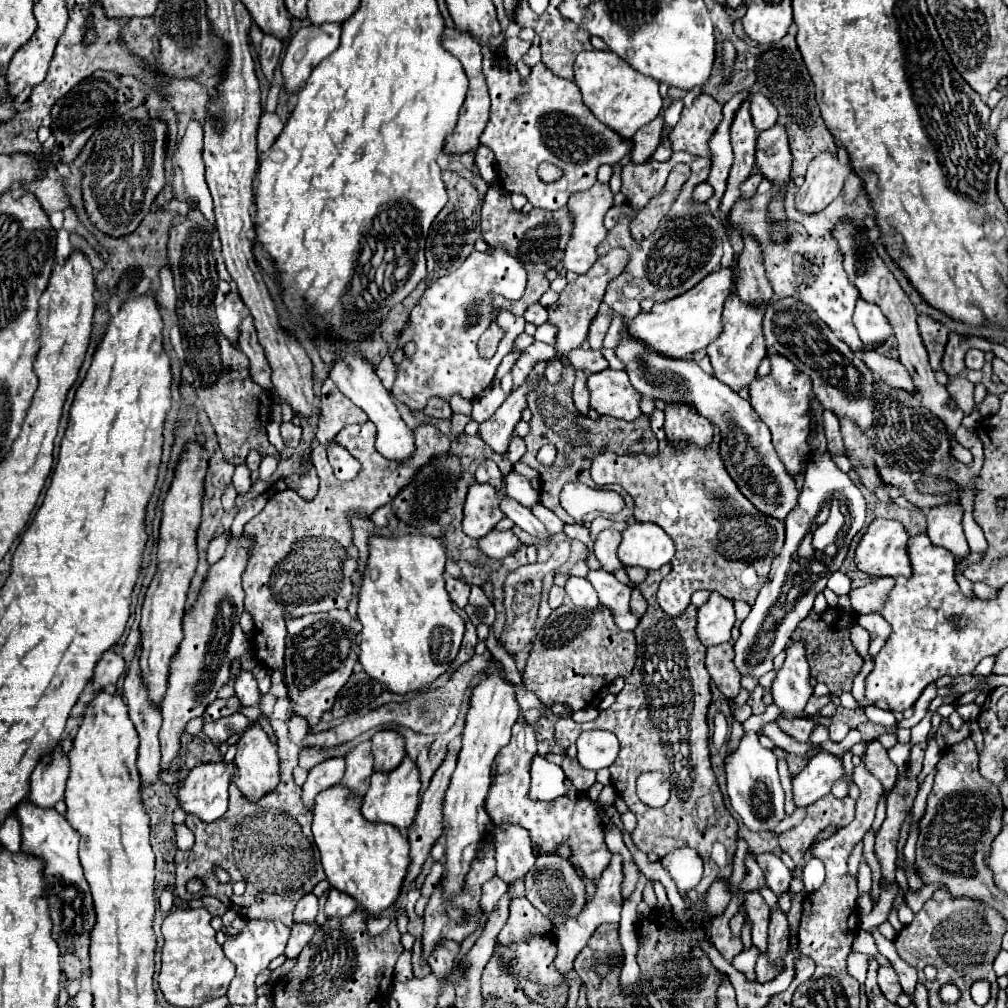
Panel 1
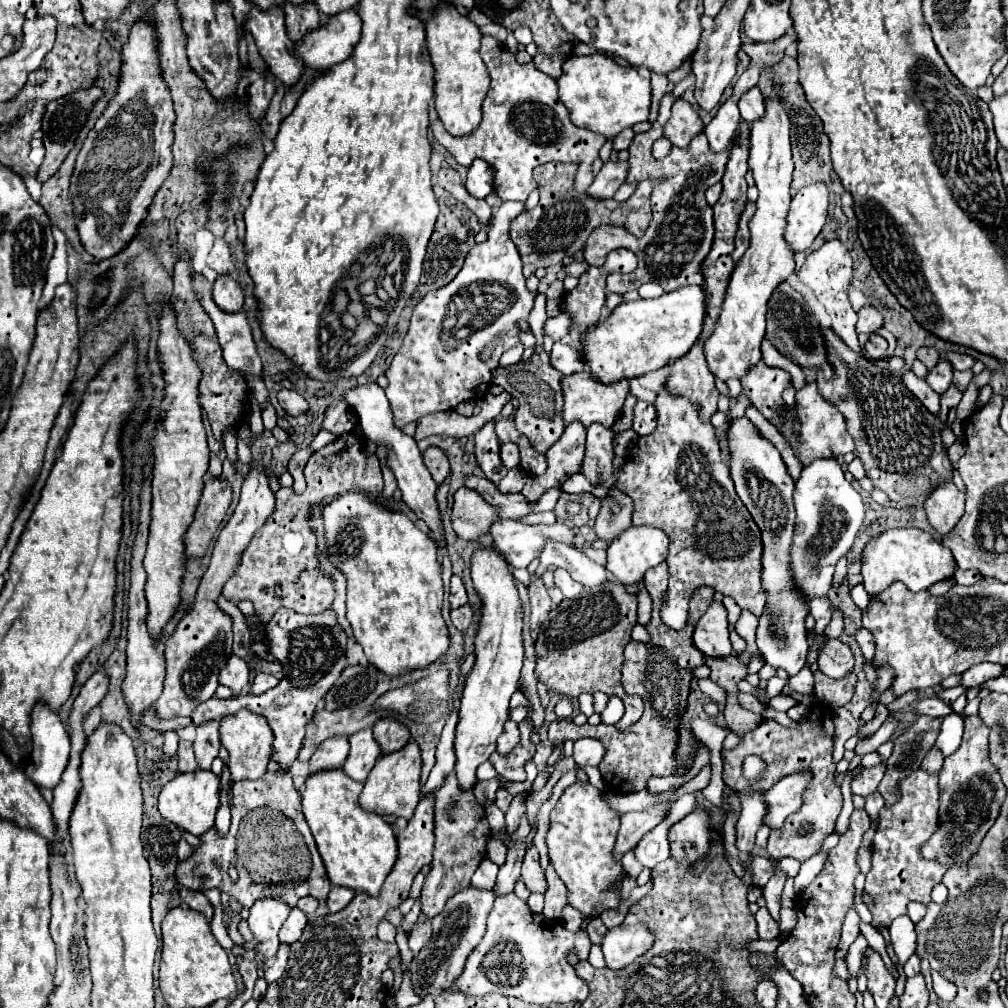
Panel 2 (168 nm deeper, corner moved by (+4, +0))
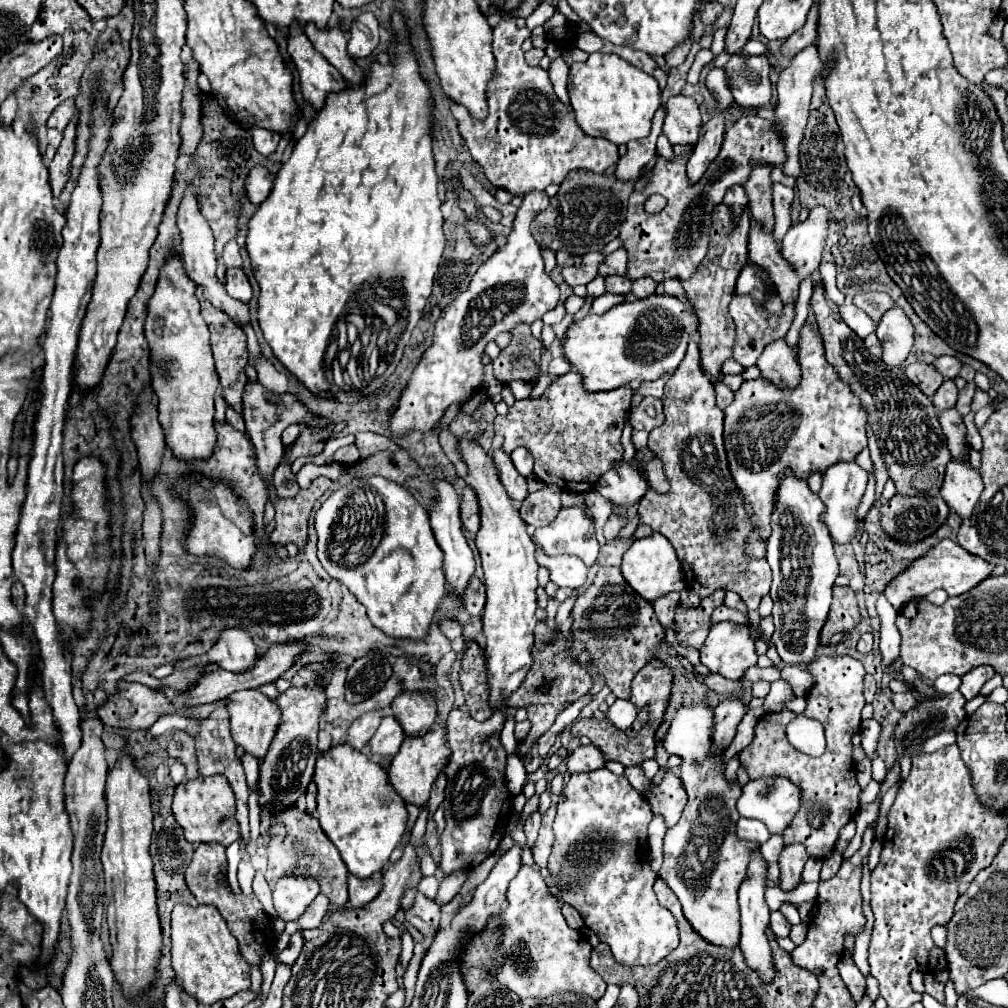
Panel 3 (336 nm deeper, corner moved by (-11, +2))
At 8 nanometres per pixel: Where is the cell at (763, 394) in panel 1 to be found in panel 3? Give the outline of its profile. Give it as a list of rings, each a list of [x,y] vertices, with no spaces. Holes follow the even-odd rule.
[[[783,338],[767,344],[767,348],[757,360],[757,366],[761,368],[761,376],[765,376],[775,384],[783,386],[799,384],[801,366],[797,362],[793,348]]]

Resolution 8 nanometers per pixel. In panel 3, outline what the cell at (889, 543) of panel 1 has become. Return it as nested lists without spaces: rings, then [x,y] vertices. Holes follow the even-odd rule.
[[[943,540],[939,542],[931,552],[927,552],[927,556],[915,560],[911,564],[911,568],[907,568],[907,572],[901,572],[885,590],[887,600],[891,602],[891,606],[901,612],[901,608],[915,600],[915,598],[925,598],[929,592],[943,588],[949,596],[959,596],[969,592],[971,588],[975,588],[979,582],[983,582],[985,578],[991,576],[993,572],[993,564],[987,564],[985,560],[979,560],[977,556],[971,556],[967,550],[963,550],[957,542],[951,540]]]

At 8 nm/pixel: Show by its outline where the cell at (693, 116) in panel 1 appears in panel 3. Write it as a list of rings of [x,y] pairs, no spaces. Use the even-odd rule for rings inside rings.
[[[673,96],[665,104],[667,118],[663,134],[671,144],[695,144],[701,128],[699,106],[693,98]]]

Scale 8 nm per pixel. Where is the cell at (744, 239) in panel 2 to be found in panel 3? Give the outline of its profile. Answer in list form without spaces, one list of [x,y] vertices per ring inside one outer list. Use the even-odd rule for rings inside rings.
[[[755,164],[751,176],[745,182],[745,192],[749,198],[749,210],[755,220],[761,220],[767,230],[773,228],[773,206],[771,206],[771,164]]]

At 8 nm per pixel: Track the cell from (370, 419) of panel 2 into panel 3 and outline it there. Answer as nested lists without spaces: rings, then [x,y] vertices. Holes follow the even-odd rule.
[[[435,480],[433,484],[439,492],[439,498],[435,500],[433,510],[429,512],[431,514],[431,528],[433,528],[433,534],[435,534],[435,540],[437,540],[439,548],[445,554],[443,572],[445,572],[445,580],[447,580],[447,586],[449,586],[449,596],[463,606],[463,592],[465,592],[465,588],[467,588],[467,584],[469,584],[469,580],[475,572],[475,560],[473,560],[473,552],[471,552],[463,532],[461,532],[463,526],[461,526],[461,520],[459,520],[459,496],[457,496],[455,488],[445,480]]]

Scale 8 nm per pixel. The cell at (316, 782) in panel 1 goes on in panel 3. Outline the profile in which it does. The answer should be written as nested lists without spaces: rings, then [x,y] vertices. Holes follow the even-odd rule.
[[[383,708],[365,712],[363,716],[359,716],[359,718],[351,724],[351,728],[349,728],[347,744],[351,744],[353,748],[361,750],[361,748],[371,740],[371,736],[375,734],[375,730],[379,728],[383,716],[385,716],[385,710],[383,710]]]

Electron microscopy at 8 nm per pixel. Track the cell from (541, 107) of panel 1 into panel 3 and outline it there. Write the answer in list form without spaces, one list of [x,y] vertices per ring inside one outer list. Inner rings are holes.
[[[501,18],[493,28],[493,56],[495,56],[495,72],[491,82],[487,84],[487,106],[489,114],[481,122],[469,114],[469,110],[461,104],[451,104],[451,112],[459,122],[459,132],[465,136],[465,144],[469,146],[471,156],[481,164],[487,180],[503,190],[509,190],[513,196],[525,196],[531,190],[545,190],[549,184],[561,184],[565,176],[577,168],[591,170],[595,174],[605,174],[605,170],[619,160],[615,144],[607,144],[607,140],[597,140],[587,136],[577,124],[573,112],[567,112],[565,106],[553,92],[549,74],[539,66],[529,66],[523,58],[521,44],[531,36],[529,28],[519,28],[515,18]]]

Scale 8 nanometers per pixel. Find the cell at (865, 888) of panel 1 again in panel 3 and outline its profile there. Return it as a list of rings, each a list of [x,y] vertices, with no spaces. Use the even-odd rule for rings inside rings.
[[[843,956],[839,960],[839,972],[841,972],[841,978],[853,998],[855,1004],[861,1002],[863,994],[865,994],[865,976],[859,972],[859,968],[853,964],[851,956]]]

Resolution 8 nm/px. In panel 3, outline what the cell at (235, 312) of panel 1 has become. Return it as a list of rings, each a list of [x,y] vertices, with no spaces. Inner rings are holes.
[[[227,268],[225,278],[227,278],[227,284],[225,284],[227,294],[229,294],[231,298],[247,304],[247,302],[251,300],[253,290],[251,290],[251,284],[249,284],[247,276],[243,274],[243,270],[241,270],[241,268]]]

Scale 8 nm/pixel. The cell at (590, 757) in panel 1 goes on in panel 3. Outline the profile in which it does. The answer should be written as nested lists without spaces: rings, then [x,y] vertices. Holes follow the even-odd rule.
[[[579,746],[577,750],[573,750],[567,758],[567,770],[569,774],[575,774],[575,772],[589,772],[589,770],[595,770],[595,768],[603,768],[605,766],[605,760],[603,760],[603,754],[593,746]]]

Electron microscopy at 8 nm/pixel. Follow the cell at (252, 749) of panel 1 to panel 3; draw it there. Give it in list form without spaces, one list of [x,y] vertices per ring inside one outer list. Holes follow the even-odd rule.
[[[243,690],[227,698],[227,708],[231,714],[231,734],[235,744],[261,760],[281,720],[277,704],[259,690]]]

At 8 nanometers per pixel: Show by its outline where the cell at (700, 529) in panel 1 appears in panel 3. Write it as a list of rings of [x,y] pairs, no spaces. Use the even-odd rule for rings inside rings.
[[[697,338],[691,340],[683,362],[681,362],[679,368],[673,372],[673,376],[667,380],[667,384],[665,384],[665,394],[663,394],[663,406],[665,406],[665,416],[667,416],[667,420],[665,420],[663,426],[659,426],[659,428],[655,428],[655,430],[651,432],[649,444],[651,444],[651,450],[655,450],[655,454],[659,454],[659,458],[663,460],[663,468],[665,468],[667,478],[669,478],[669,482],[671,482],[671,492],[669,492],[669,494],[657,494],[653,488],[649,488],[647,494],[645,494],[645,498],[639,502],[639,516],[641,516],[641,522],[647,524],[647,526],[651,526],[655,532],[663,534],[669,542],[673,542],[673,548],[677,550],[677,558],[679,558],[681,568],[683,568],[683,572],[685,572],[687,586],[689,586],[691,590],[695,590],[701,598],[711,596],[711,594],[713,594],[715,590],[719,590],[719,588],[723,588],[723,590],[733,590],[733,592],[737,592],[737,594],[745,600],[745,604],[747,604],[749,610],[757,610],[757,608],[759,608],[759,602],[761,602],[761,596],[769,594],[771,570],[769,570],[767,560],[747,560],[747,556],[743,556],[743,540],[747,538],[747,532],[751,532],[751,524],[747,524],[747,514],[743,512],[743,502],[739,500],[739,492],[735,492],[735,484],[733,484],[733,480],[731,480],[731,472],[729,472],[729,464],[727,464],[727,454],[725,454],[725,448],[723,448],[723,412],[715,406],[715,392],[713,392],[713,382],[711,382],[711,378],[701,370],[701,356],[699,356],[699,342],[697,342]]]

